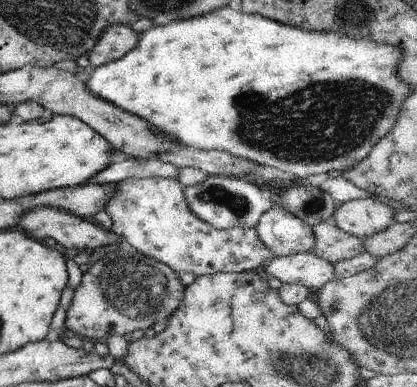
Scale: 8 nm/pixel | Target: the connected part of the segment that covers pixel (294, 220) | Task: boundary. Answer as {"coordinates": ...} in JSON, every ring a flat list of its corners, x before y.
{"coordinates":[[279,204,264,212,256,226,273,257,313,251,316,240,312,228]]}

